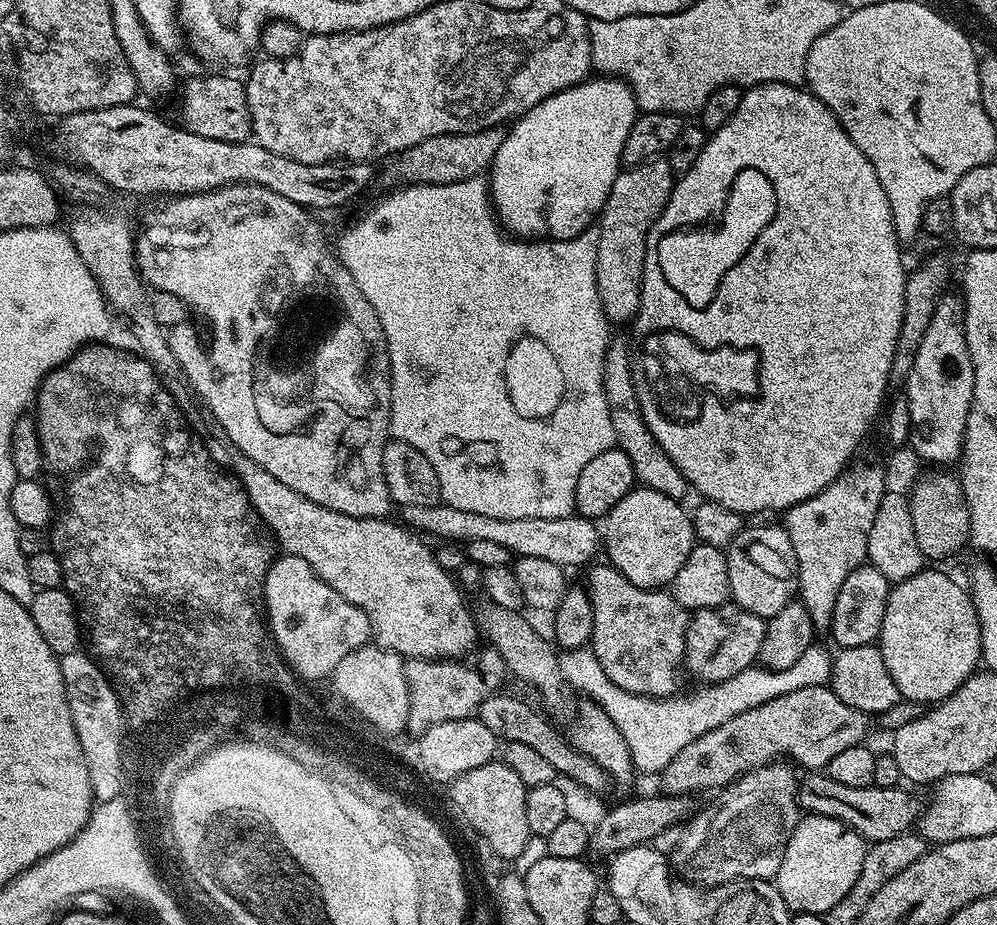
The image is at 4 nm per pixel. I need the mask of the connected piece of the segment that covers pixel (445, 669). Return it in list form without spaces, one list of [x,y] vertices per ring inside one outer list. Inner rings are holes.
[[[413,660],[404,661],[406,686],[410,694],[408,728],[423,734],[438,722],[473,719],[480,711],[480,703],[490,694],[490,687],[476,668],[454,660]]]

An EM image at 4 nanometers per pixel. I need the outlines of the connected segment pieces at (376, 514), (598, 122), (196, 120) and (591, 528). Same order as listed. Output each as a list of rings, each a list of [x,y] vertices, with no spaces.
[[[230,184],[192,195],[169,195],[161,200],[164,201],[145,214],[144,229],[141,232],[139,229],[135,237],[136,268],[149,289],[164,292],[169,297],[180,292],[180,296],[188,296],[188,300],[198,306],[199,312],[211,310],[220,323],[222,342],[213,352],[179,348],[182,343],[179,338],[171,338],[171,342],[179,371],[188,375],[193,390],[204,399],[221,430],[228,435],[231,447],[262,466],[266,474],[274,474],[282,486],[290,486],[290,490],[302,494],[302,498],[310,498],[310,502],[318,502],[318,506],[326,506],[330,510],[338,510],[338,514],[354,518],[378,520],[387,517],[387,512],[394,508],[394,501],[382,474],[382,454],[390,439],[392,363],[384,334],[366,336],[362,332],[360,336],[358,316],[342,324],[333,323],[318,360],[322,386],[326,386],[324,392],[332,392],[336,398],[336,402],[332,402],[336,424],[334,420],[326,424],[326,436],[294,436],[298,418],[278,418],[278,424],[268,422],[268,430],[262,430],[250,396],[250,356],[256,338],[270,328],[270,314],[282,306],[282,296],[288,284],[296,290],[322,272],[332,278],[332,282],[328,282],[332,284],[329,297],[344,294],[344,290],[346,294],[356,294],[360,289],[350,270],[333,251],[328,250],[328,240],[319,222],[312,217],[315,215],[301,204],[290,202],[290,198],[282,198],[282,194],[274,194],[274,190],[257,184]]]
[[[589,78],[583,84],[575,84],[572,88],[567,88],[561,92],[556,92],[553,96],[547,96],[541,104],[536,104],[531,110],[524,113],[507,129],[502,146],[494,158],[490,169],[490,199],[492,207],[503,227],[511,235],[517,238],[547,238],[549,240],[569,240],[571,236],[578,236],[582,232],[589,231],[588,224],[599,217],[604,203],[608,201],[608,195],[612,189],[612,183],[616,180],[616,175],[622,170],[620,155],[624,149],[626,138],[634,126],[638,109],[636,106],[636,95],[632,93],[632,87],[625,84],[619,78],[600,78],[595,80]]]
[[[196,76],[193,80],[188,80],[184,84],[184,93],[180,96],[180,120],[179,123],[185,129],[203,138],[221,139],[222,142],[242,142],[252,136],[252,116],[248,113],[248,90],[243,79],[236,76]]]
[[[466,510],[432,512],[432,530],[427,535],[432,538],[442,536],[446,540],[461,540],[461,542],[470,540],[498,542],[500,546],[510,549],[515,557],[543,558],[545,561],[554,562],[555,566],[563,570],[580,567],[583,569],[591,565],[597,559],[596,551],[599,553],[602,548],[602,532],[597,521],[579,514],[562,518],[499,520],[486,518],[482,514],[470,514]]]

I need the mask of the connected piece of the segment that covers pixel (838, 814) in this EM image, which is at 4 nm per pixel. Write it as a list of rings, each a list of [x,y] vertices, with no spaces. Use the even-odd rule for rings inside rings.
[[[808,774],[799,781],[798,803],[805,813],[814,816],[829,816],[840,820],[853,830],[865,842],[875,842],[902,836],[919,821],[922,811],[922,800],[904,786],[895,788],[863,788],[862,786],[842,786],[826,774]]]

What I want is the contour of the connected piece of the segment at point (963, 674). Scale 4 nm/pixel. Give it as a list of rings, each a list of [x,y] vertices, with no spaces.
[[[931,567],[889,587],[878,641],[886,670],[890,670],[901,697],[925,706],[938,704],[954,694],[981,663],[978,614],[969,589]]]

